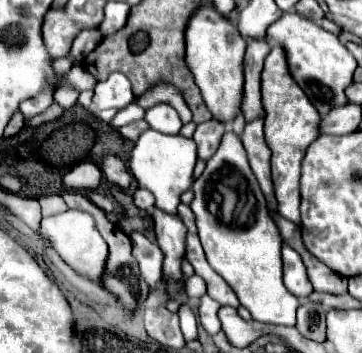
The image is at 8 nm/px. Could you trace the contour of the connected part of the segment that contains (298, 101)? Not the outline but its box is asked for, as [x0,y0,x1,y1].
[262,45,320,225]

